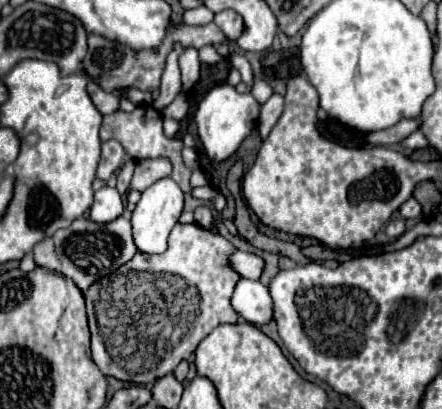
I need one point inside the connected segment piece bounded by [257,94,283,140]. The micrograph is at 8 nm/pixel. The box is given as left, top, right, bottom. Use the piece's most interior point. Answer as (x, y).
(270, 111)

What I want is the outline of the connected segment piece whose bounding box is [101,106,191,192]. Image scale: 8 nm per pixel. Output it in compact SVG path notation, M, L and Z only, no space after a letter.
M137 106L133 112L123 112L123 110L117 110L113 114L107 114L103 116L103 126L101 126L101 140L109 140L109 138L115 138L123 144L125 152L133 158L133 160L145 160L145 158L159 158L159 156L167 156L171 158L173 162L173 168L175 172L171 174L173 180L179 184L179 188L183 192L191 192L191 186L189 186L189 176L191 176L191 170L183 164L181 160L181 148L183 148L183 142L179 138L167 138L163 134L163 118L161 114L153 108L153 106Z

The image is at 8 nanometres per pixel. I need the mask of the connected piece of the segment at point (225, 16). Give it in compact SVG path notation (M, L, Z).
M221 10L215 14L215 24L225 32L229 40L237 40L243 30L243 20L235 10Z

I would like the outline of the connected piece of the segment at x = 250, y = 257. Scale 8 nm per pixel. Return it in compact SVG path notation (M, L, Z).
M235 252L231 256L231 262L233 262L233 268L243 278L249 278L249 280L259 280L263 274L263 268L265 268L265 260L251 252Z

